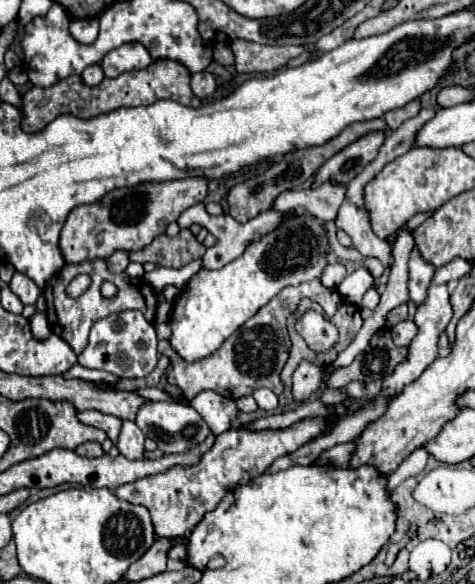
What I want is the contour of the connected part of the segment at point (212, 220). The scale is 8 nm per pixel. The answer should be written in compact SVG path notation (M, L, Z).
M195 204L195 206L187 208L187 210L177 218L177 224L179 224L179 228L189 228L191 224L197 222L197 224L205 226L205 228L215 236L215 240L217 240L215 246L207 248L205 256L201 258L203 268L215 270L215 268L223 268L223 266L229 264L231 260L239 258L239 256L243 254L243 248L247 248L249 242L255 242L255 240L259 240L261 236L265 236L267 232L271 232L271 228L275 228L275 224L279 224L279 220L283 220L283 214L281 214L281 212L271 212L271 210L267 210L267 212L261 212L261 214L257 214L255 218L251 218L251 220L247 220L247 222L237 222L237 220L235 220L233 216L229 216L229 214L209 216L209 214L205 212L203 204Z

